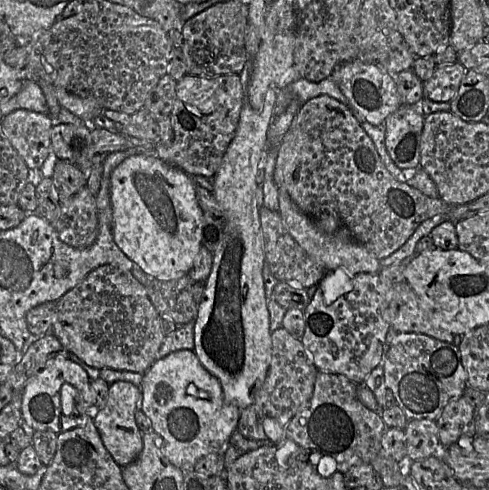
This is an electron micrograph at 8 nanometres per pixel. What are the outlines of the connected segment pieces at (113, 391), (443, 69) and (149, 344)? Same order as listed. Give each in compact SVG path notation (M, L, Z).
M116 381L109 385L107 402L101 409L95 409L92 419L101 440L115 462L124 467L132 463L143 449L143 433L138 429L135 414L141 397L140 387L127 381Z
M459 62L437 66L430 79L423 82L423 94L434 102L451 102L456 96L466 72Z
M99 266L56 303L57 319L51 333L88 366L144 374L157 359L165 338L161 316L130 271Z

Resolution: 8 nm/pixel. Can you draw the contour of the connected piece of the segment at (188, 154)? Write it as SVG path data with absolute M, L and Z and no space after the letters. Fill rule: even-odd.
M239 74L215 77L185 75L176 84L175 101L170 114L174 137L171 144L153 144L155 156L190 176L214 177L232 141L246 100Z

